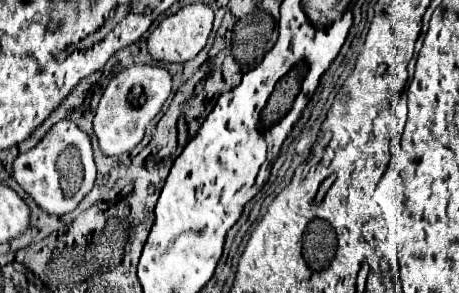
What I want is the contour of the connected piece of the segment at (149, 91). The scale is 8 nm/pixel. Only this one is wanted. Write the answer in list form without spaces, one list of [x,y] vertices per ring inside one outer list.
[[[133,64],[111,78],[99,100],[99,108],[93,120],[93,130],[97,134],[103,154],[107,156],[125,154],[143,140],[147,124],[159,114],[159,110],[163,108],[165,100],[171,94],[171,82],[173,80],[167,68],[147,64]]]

